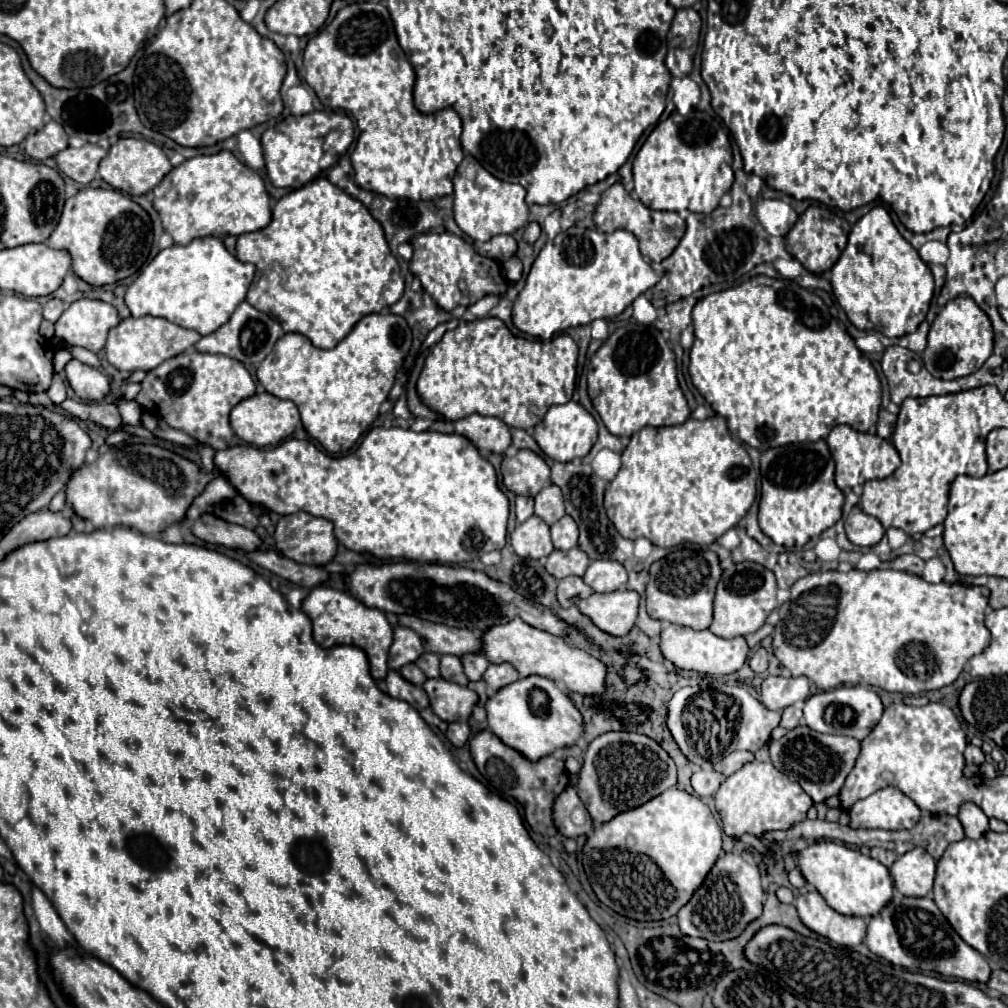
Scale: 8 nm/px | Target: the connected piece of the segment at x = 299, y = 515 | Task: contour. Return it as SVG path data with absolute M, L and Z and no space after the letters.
M296 512L296 514L288 514L282 516L276 524L276 546L278 552L284 554L286 558L292 558L296 562L302 564L312 564L312 566L322 566L326 562L330 562L336 554L336 536L334 536L334 524L326 518L316 518L308 512Z

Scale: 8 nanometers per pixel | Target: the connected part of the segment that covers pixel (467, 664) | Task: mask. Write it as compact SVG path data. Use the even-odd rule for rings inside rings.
M468 652L460 660L462 660L464 674L468 676L468 680L480 680L486 668L490 666L490 662L484 658L482 652Z

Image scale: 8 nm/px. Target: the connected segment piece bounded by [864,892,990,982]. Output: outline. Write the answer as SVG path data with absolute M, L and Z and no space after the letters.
M894 892L888 906L868 920L864 942L876 956L912 972L938 972L942 976L968 982L988 982L990 978L986 958L954 932L930 896L908 898Z

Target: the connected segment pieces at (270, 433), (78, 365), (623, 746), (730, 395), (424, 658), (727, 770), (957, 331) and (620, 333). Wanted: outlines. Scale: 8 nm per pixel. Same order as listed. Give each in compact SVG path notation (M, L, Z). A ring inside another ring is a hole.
M256 392L254 396L244 398L240 404L234 406L234 410L230 414L232 430L244 442L254 444L254 446L274 446L274 444L282 442L284 438L292 436L298 422L300 422L300 414L298 414L296 404L292 400L276 398L276 396L268 394L268 392Z
M72 358L66 364L66 378L72 390L80 400L86 402L100 402L110 394L110 376L94 366L82 364L80 360Z
M608 732L594 738L584 752L584 764L576 782L578 798L584 802L596 826L612 820L618 812L652 800L672 786L676 786L674 760L650 736L634 732Z
M754 276L748 282L742 282L740 286L704 296L696 302L692 308L692 326L694 326L694 346L692 346L692 382L698 388L698 392L704 396L704 400L712 406L712 410L728 420L730 432L750 444L752 448L764 452L768 448L792 444L792 442L816 442L820 438L826 438L830 430L838 424L848 424L858 432L868 432L874 430L876 420L878 420L878 410L880 410L880 380L874 370L874 366L868 360L868 370L864 370L864 360L866 356L856 348L852 336L838 324L838 320L830 314L828 306L818 298L814 292L802 288L796 280L786 280L786 278L770 278L770 276Z
M424 652L418 660L416 660L416 666L426 674L426 678L438 678L440 676L440 656L438 654L432 654L432 652Z
M732 752L732 754L724 756L720 762L716 762L714 764L714 770L720 772L720 774L724 774L724 776L730 776L736 770L740 770L746 764L746 760L752 762L754 760L754 754L752 752Z
M958 296L950 300L934 318L928 330L928 346L922 352L922 362L936 378L962 378L976 372L986 362L986 358L992 354L992 344L994 332L988 314L970 296Z
M644 324L618 328L592 356L588 396L606 428L616 436L632 436L644 426L674 426L690 416L676 378L676 358L660 330Z

